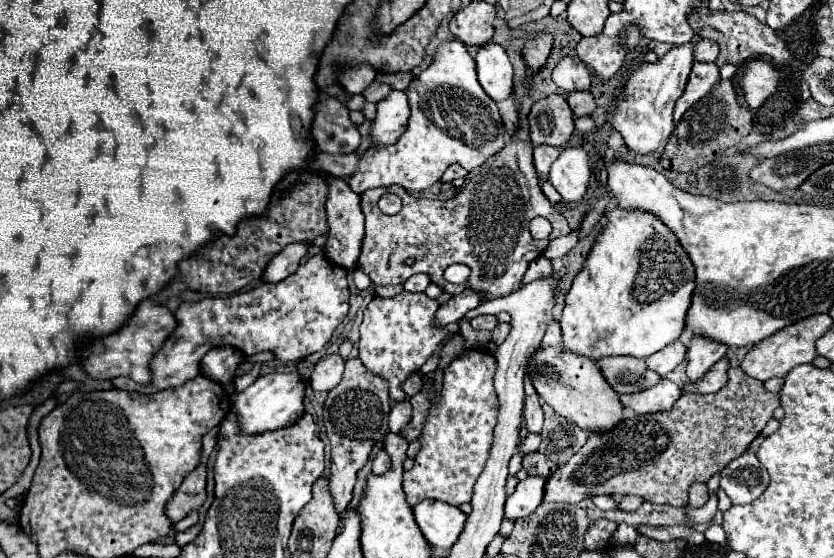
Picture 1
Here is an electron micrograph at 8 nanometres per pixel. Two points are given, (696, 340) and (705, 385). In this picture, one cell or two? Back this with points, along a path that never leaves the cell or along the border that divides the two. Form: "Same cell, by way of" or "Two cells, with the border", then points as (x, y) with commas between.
Two cells, with the border (688, 380), (690, 382), (697, 381), (717, 361), (725, 357)

